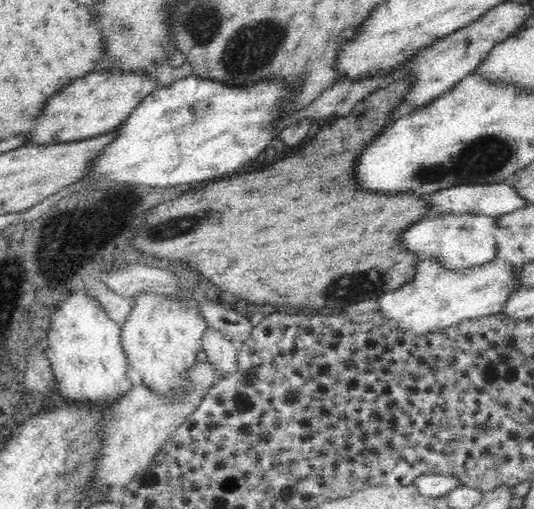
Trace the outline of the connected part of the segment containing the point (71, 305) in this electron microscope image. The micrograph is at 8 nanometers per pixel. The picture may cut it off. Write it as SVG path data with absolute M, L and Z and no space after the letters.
M90 292L73 294L63 300L61 308L55 312L51 330L49 330L49 344L47 356L49 357L52 373L54 374L54 388L62 400L80 402L80 404L98 404L105 408L109 402L121 398L131 390L133 383L127 373L127 357L123 350L120 337L120 326L113 322L100 305L98 299L93 299Z

